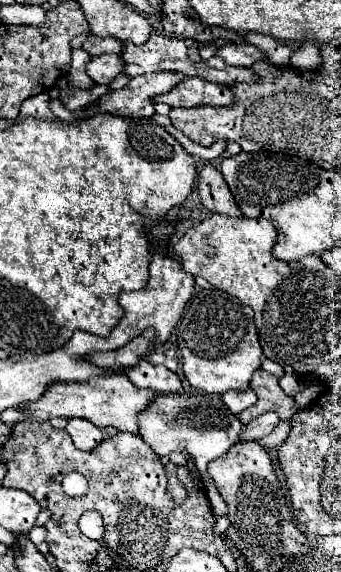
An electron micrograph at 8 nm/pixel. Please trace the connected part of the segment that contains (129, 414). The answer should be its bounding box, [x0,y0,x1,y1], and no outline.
[24,373,158,435]

